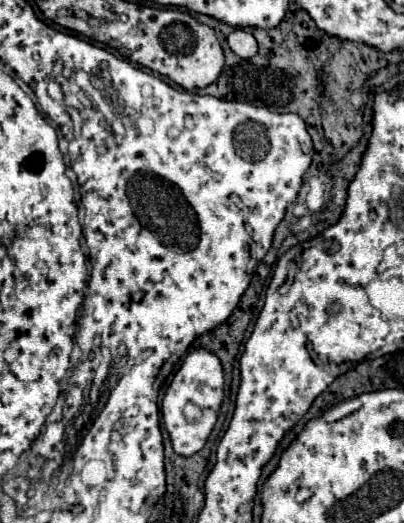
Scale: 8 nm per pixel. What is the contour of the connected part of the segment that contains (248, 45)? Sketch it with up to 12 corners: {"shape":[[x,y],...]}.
{"shape":[[235,28],[227,36],[239,58],[253,58],[259,44],[251,32]]}

